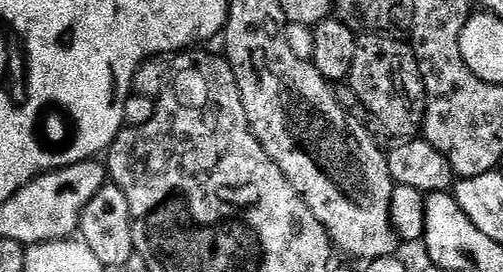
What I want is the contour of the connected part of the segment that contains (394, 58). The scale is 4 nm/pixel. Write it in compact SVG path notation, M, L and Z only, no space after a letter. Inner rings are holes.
M365 32L357 39L357 51L353 57L353 67L349 73L347 84L355 92L361 102L361 109L370 114L383 129L389 134L394 134L394 139L408 140L422 129L425 117L425 85L421 82L421 69L417 57L413 55L412 45L396 42L393 38L385 38L381 32Z

